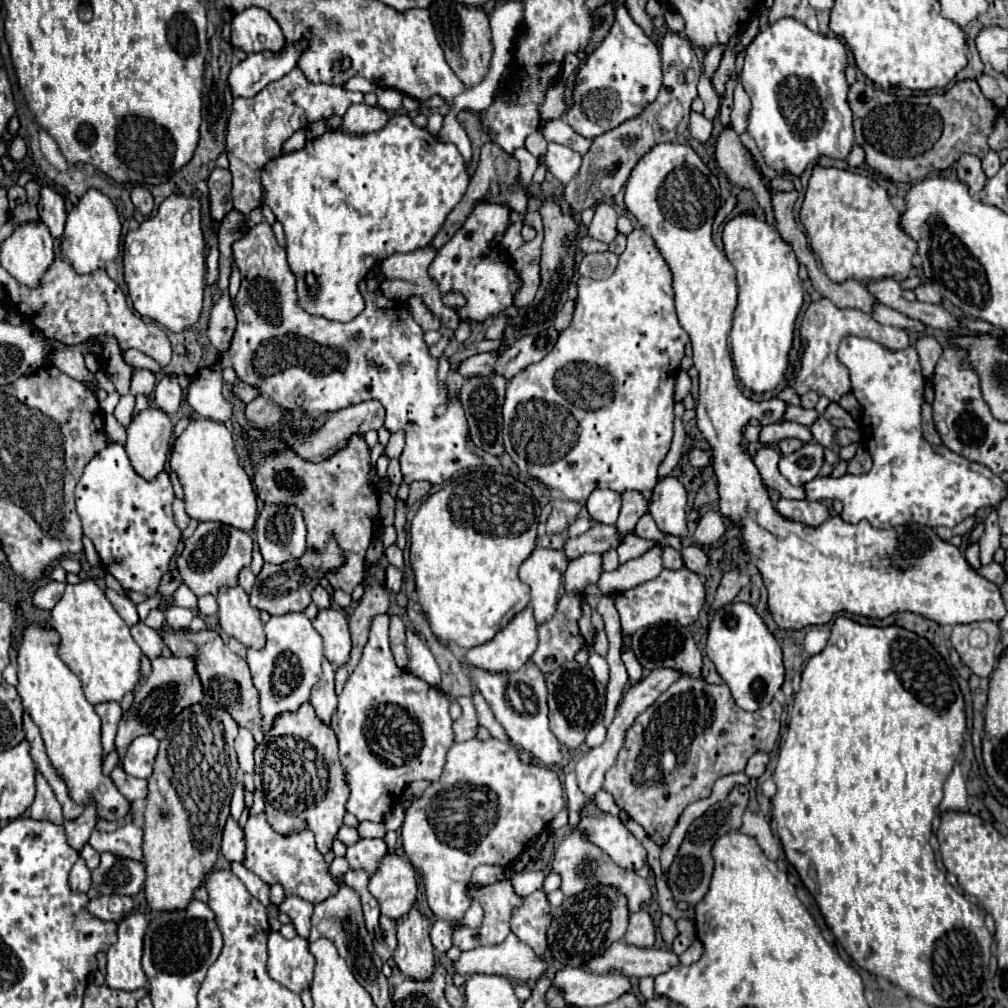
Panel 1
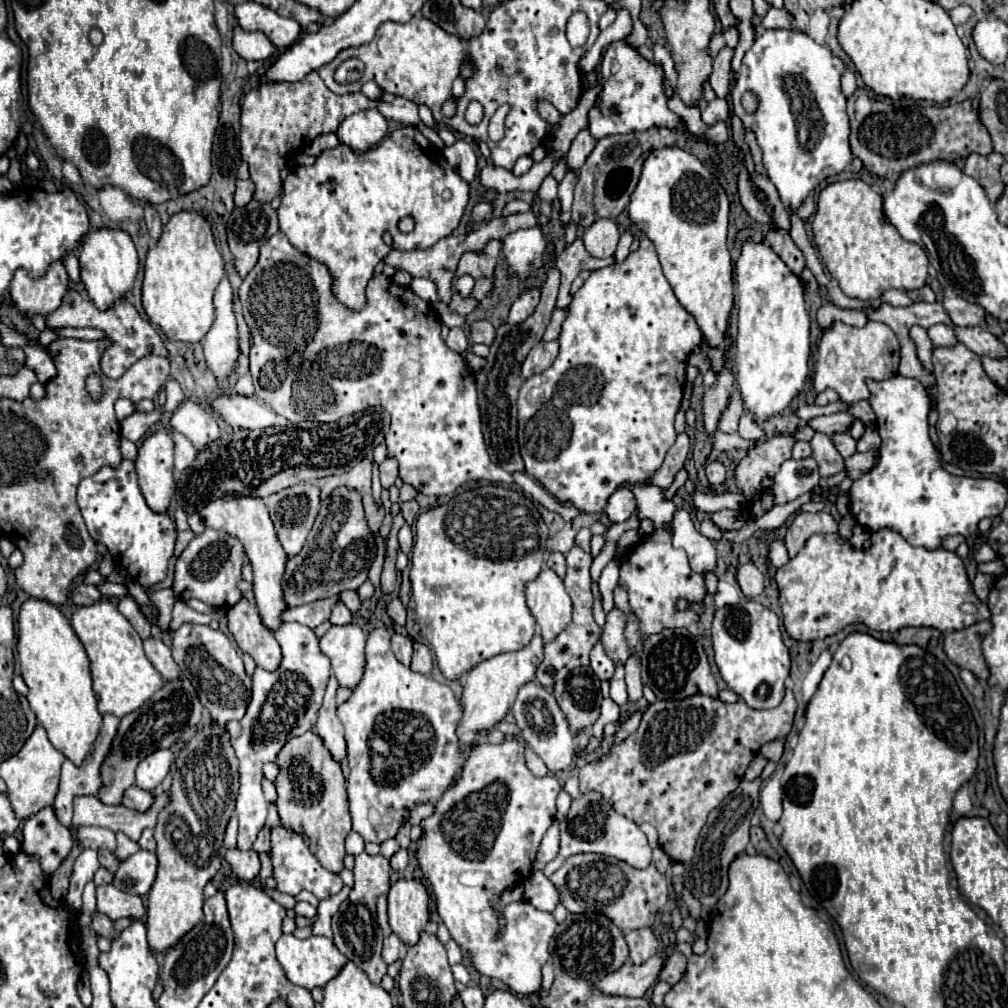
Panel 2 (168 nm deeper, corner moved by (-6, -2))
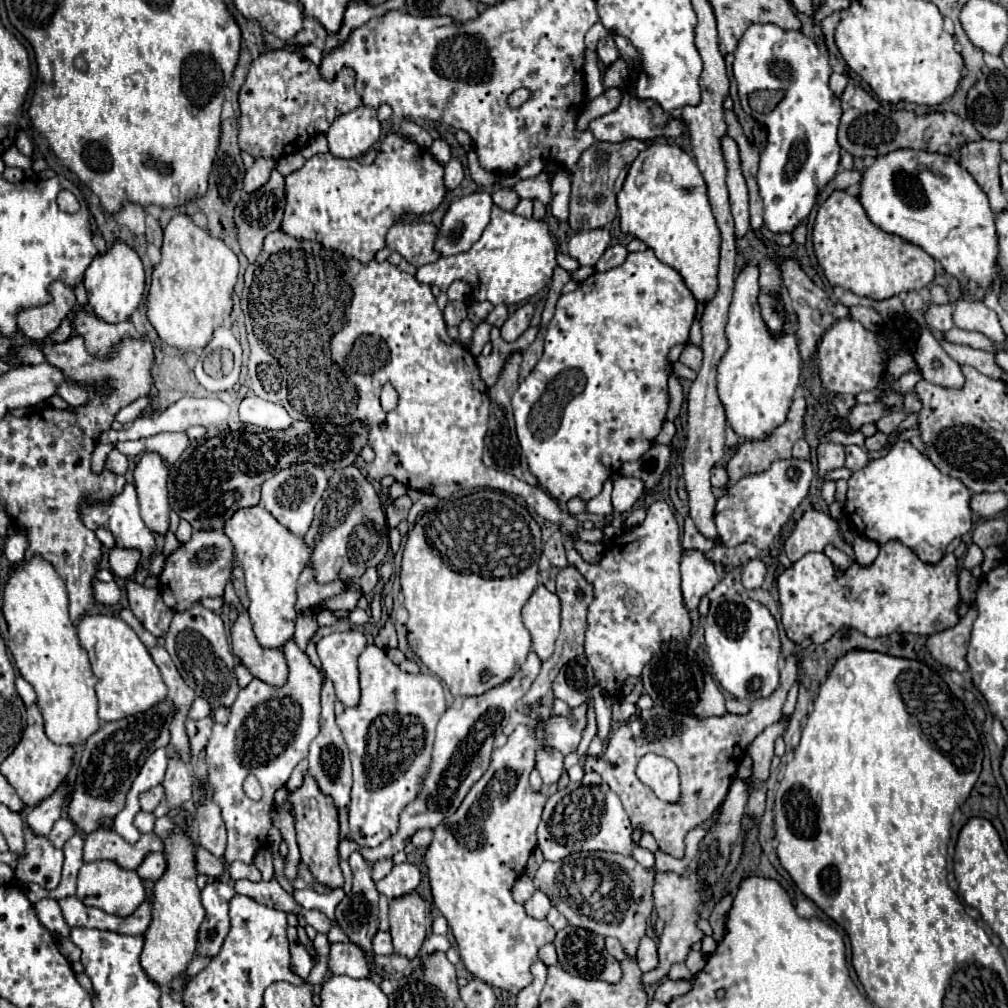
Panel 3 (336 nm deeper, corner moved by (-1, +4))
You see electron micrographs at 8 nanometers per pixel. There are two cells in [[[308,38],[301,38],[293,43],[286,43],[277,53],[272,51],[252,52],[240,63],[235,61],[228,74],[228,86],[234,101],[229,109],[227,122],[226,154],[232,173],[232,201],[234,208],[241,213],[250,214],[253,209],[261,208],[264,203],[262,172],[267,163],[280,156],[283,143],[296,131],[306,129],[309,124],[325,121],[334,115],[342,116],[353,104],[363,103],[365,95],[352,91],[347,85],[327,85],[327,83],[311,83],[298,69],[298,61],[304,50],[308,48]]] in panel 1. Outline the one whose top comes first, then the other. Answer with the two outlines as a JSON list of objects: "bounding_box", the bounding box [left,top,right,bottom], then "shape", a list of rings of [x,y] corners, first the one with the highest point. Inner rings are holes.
[{"bounding_box":[228,38,308,97],"shape":[[[301,38],[293,43],[285,42],[283,49],[277,53],[252,52],[240,63],[235,61],[228,74],[228,86],[233,97],[254,97],[269,83],[298,68],[299,58],[308,45],[308,38]]]},{"bounding_box":[226,69,365,214],"shape":[[[293,69],[285,77],[269,83],[254,97],[234,98],[227,122],[226,154],[232,173],[234,208],[250,214],[264,203],[262,172],[267,163],[280,156],[283,143],[296,131],[309,124],[325,121],[334,115],[342,116],[353,104],[361,104],[365,95],[352,91],[347,85],[311,83],[301,69]]]}]

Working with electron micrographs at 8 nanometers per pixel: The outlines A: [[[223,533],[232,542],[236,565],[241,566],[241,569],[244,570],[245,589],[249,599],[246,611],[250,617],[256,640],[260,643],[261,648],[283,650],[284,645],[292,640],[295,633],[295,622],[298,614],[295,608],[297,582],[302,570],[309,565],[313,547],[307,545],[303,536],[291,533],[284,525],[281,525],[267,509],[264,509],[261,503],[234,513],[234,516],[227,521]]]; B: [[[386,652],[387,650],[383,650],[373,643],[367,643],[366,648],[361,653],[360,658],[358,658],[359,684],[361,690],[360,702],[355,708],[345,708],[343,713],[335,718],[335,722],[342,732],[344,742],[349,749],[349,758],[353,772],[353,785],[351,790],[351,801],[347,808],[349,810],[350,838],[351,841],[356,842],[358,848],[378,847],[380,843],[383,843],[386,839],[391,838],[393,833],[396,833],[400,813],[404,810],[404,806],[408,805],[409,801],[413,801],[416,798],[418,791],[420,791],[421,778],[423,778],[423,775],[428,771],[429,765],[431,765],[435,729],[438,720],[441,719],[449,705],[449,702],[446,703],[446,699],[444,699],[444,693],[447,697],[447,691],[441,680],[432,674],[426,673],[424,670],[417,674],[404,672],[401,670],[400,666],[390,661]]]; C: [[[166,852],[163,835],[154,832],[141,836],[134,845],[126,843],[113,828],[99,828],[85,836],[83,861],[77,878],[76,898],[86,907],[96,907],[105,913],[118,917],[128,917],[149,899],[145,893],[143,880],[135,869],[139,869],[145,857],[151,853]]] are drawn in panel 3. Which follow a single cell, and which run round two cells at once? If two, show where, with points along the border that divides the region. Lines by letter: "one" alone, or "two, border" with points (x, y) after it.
A: one
B: one
C: two, border (84, 864), (95, 860), (108, 859), (115, 860), (123, 868), (134, 870)

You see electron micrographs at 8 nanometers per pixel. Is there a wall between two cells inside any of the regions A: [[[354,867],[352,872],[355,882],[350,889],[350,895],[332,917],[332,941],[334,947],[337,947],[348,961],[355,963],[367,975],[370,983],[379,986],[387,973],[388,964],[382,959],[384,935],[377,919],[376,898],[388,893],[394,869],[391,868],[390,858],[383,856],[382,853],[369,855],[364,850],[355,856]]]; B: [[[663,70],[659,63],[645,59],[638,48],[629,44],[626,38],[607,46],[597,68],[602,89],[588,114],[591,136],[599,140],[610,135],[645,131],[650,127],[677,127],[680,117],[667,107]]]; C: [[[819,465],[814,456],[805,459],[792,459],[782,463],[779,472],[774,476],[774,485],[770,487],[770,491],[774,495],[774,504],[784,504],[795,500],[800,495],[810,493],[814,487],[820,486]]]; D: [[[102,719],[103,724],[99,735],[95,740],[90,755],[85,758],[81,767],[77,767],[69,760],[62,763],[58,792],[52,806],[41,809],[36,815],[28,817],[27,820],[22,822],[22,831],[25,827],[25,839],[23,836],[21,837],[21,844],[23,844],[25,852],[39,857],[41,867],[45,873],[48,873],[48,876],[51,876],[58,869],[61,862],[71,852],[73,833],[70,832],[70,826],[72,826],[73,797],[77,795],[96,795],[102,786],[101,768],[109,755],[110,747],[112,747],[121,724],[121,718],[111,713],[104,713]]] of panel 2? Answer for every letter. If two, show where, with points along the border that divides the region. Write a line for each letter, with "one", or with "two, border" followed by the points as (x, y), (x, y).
A: one
B: one
C: one
D: two, border (52, 806), (56, 818), (69, 828)

